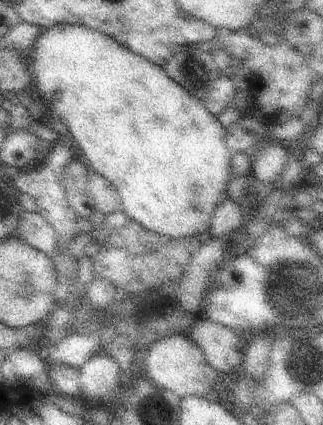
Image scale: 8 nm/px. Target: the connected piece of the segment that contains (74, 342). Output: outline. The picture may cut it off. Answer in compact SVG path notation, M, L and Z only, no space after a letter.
M74 332L72 336L64 338L62 342L58 342L56 346L52 346L44 358L46 368L50 366L66 366L66 368L82 368L84 362L88 362L96 352L98 352L98 342L100 336L98 334L90 334L90 336L82 336L78 332Z

